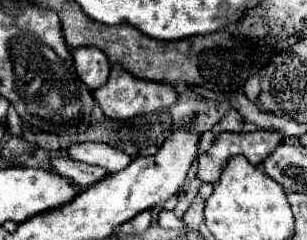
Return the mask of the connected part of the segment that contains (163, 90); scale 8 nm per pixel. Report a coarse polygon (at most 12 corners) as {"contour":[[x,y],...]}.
{"contour":[[112,65],[94,91],[116,121],[168,109],[174,87],[136,79]]}

